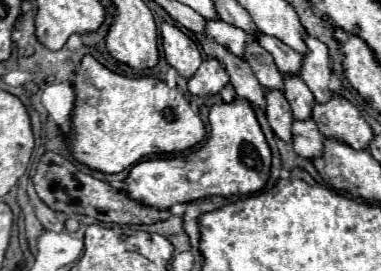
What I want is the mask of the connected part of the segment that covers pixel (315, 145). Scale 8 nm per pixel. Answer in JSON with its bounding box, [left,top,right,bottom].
[292,119,324,159]

